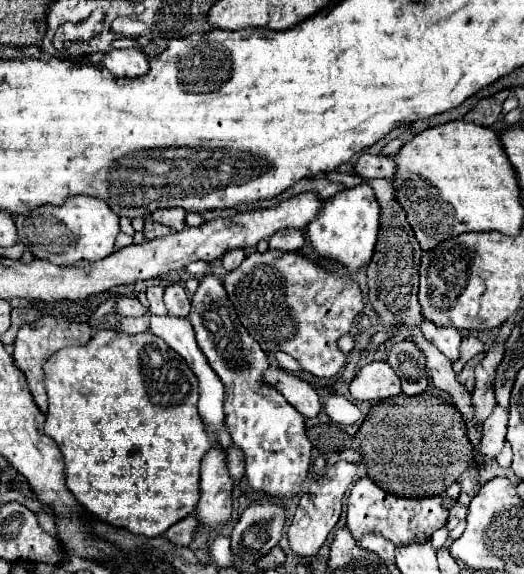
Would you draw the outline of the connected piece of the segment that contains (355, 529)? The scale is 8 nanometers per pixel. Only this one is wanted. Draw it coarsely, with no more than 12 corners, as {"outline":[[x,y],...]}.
{"outline":[[361,477],[347,499],[359,541],[381,531],[395,545],[425,543],[447,523],[451,487],[407,499]]}

